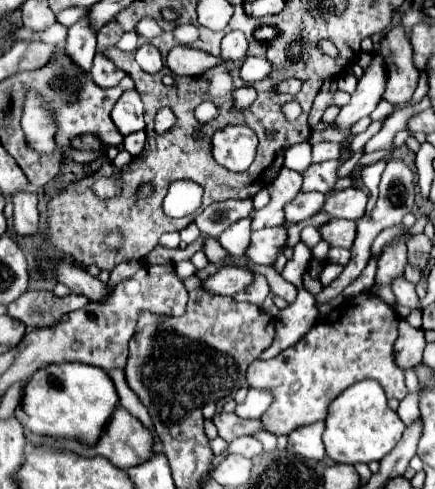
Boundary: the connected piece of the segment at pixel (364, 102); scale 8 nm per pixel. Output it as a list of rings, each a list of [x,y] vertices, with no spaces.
[[[375,54],[371,66],[365,70],[365,76],[357,84],[357,90],[351,96],[351,102],[339,110],[331,128],[325,128],[321,132],[313,130],[309,144],[317,144],[317,142],[345,144],[351,138],[351,126],[359,118],[369,116],[375,110],[379,98],[383,98],[385,76],[387,74],[385,74],[385,66],[383,66],[383,58],[379,54]]]

